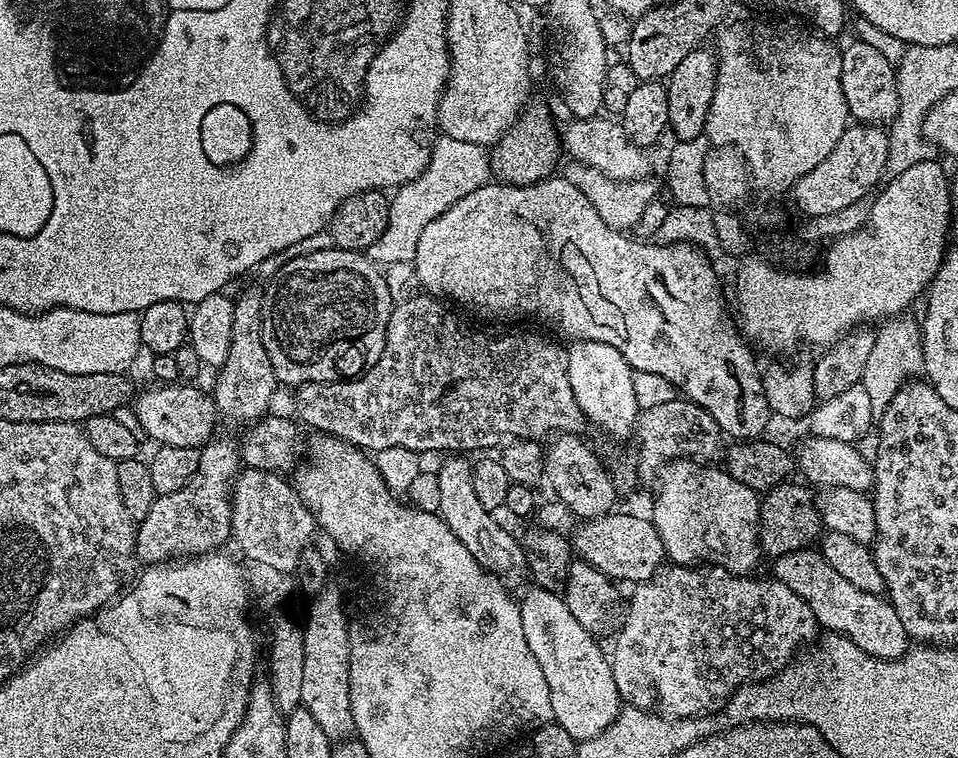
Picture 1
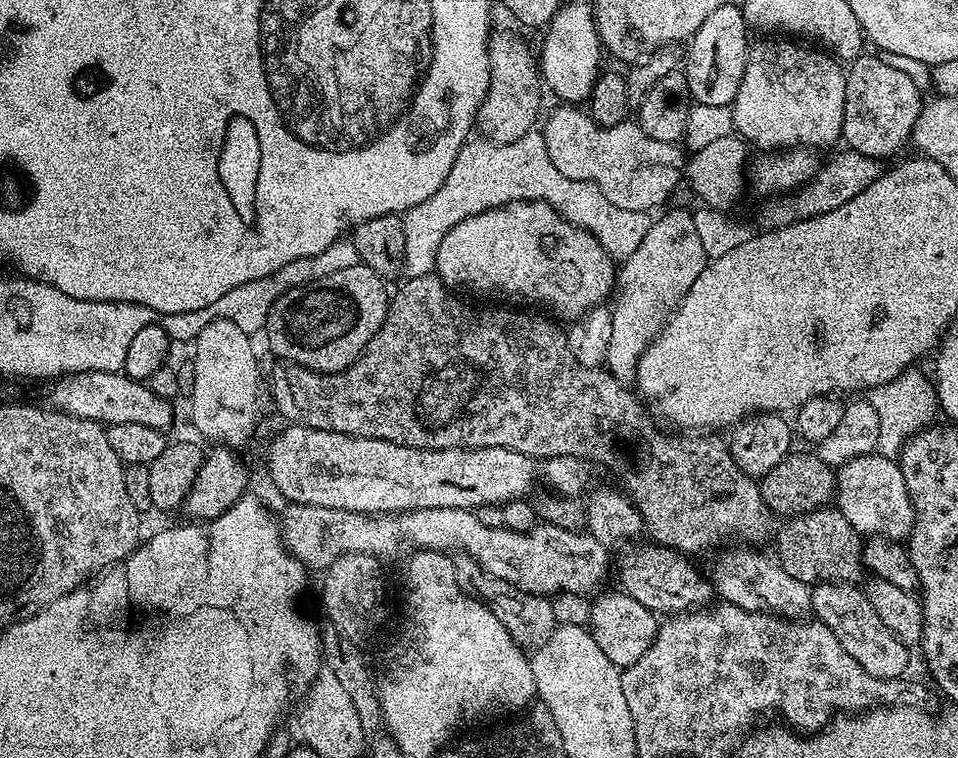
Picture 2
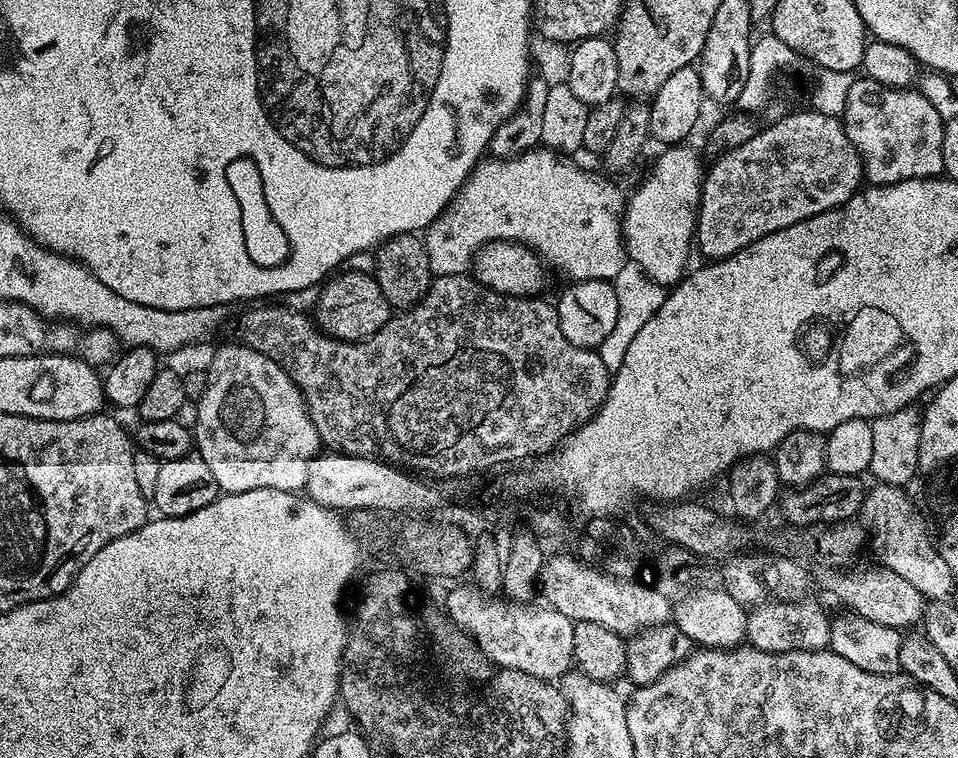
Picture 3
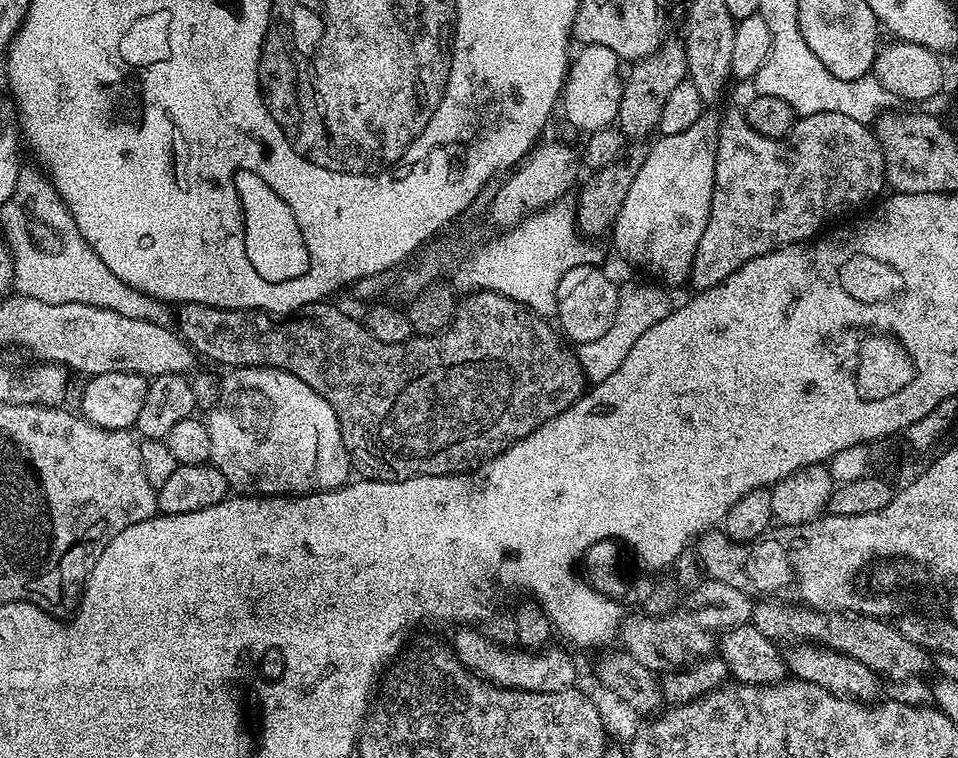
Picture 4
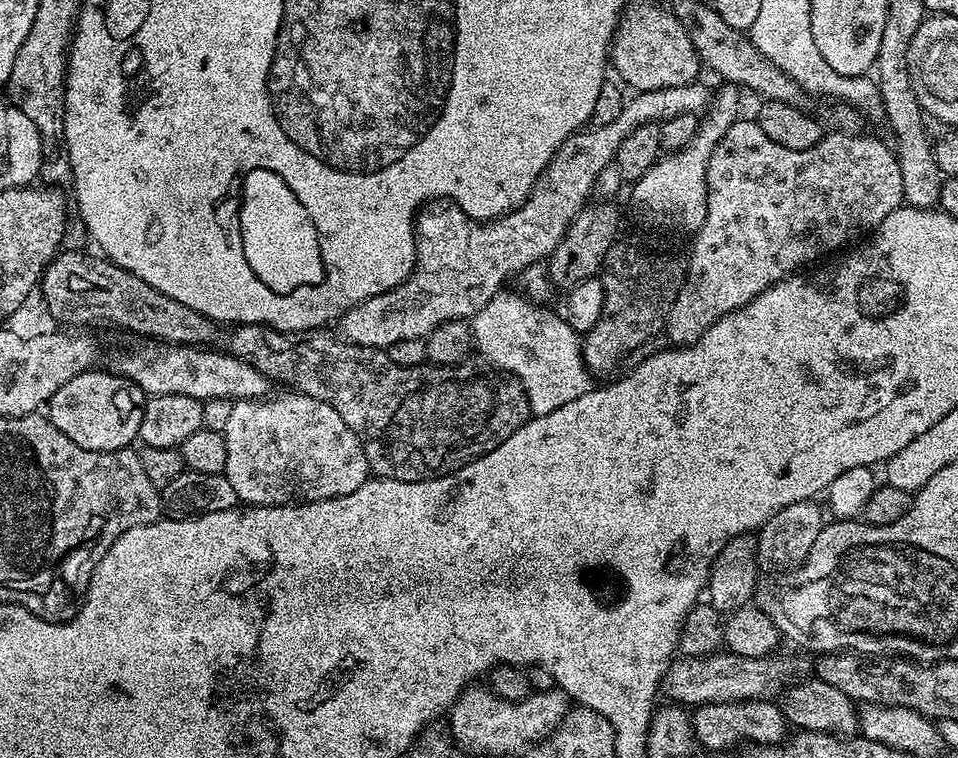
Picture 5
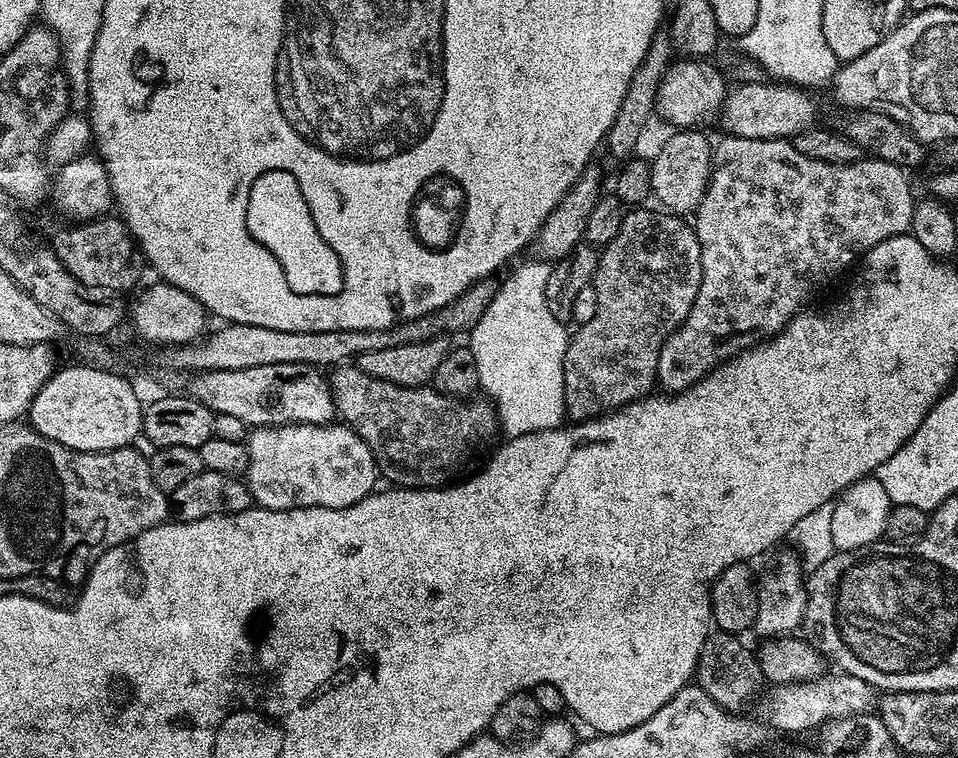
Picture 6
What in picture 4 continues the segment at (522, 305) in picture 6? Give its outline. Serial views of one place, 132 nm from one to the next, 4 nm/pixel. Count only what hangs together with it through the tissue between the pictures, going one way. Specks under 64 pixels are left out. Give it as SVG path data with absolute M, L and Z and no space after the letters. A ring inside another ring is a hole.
M628 284L624 289L619 289L616 313L610 330L606 330L606 334L602 334L602 338L594 342L579 345L578 359L585 381L599 382L610 378L610 374L614 374L614 370L618 370L618 366L626 362L626 354L630 354L634 342L638 342L638 338L642 338L642 334L646 334L650 326L654 326L662 317L668 315L668 296L663 292L665 289L660 288L651 288L648 284Z

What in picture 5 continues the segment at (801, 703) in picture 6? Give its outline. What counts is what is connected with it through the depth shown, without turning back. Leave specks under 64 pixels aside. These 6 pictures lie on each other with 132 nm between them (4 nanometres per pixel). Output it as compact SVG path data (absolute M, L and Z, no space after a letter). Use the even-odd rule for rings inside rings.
M718 650L713 654L703 657L681 657L675 659L669 665L667 673L664 676L664 683L662 685L663 695L667 695L673 703L689 706L699 706L707 702L735 702L742 703L744 701L753 699L769 699L775 697L774 694L779 695L789 682L798 682L805 679L812 670L811 661L809 662L800 656L777 656L767 657L746 657L736 655L727 650Z

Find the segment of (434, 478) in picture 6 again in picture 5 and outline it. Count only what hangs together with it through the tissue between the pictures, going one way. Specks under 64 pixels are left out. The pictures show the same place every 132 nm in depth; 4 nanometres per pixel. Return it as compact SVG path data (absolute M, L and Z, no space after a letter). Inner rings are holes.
M233 324L227 331L228 333L224 336L224 344L222 344L223 351L229 352L231 356L237 356L239 360L248 361L264 376L268 377L269 381L281 380L282 383L288 384L284 386L294 386L295 391L302 392L305 396L313 396L316 400L326 402L331 408L338 410L342 422L346 422L346 426L350 430L354 430L354 434L363 442L371 475L376 478L401 480L402 482L422 482L423 480L433 480L436 476L444 476L448 472L456 472L480 456L485 456L487 452L494 450L502 442L506 442L506 438L510 438L510 434L514 434L514 430L521 428L530 419L528 399L524 393L524 388L515 378L509 378L504 374L467 376L464 372L456 372L460 370L455 367L437 367L429 362L400 368L392 360L389 360L381 349L352 344L339 335L333 334L331 336L324 328L312 328L308 332L279 332L276 328L269 328L262 324Z

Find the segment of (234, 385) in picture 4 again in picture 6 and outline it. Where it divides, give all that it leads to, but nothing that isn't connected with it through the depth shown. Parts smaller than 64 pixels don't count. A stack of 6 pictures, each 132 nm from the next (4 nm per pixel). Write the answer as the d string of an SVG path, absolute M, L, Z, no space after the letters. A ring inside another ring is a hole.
M340 422L330 424L270 424L256 426L247 433L248 492L257 507L270 510L324 508L345 509L371 496L377 487L376 457L351 428Z

